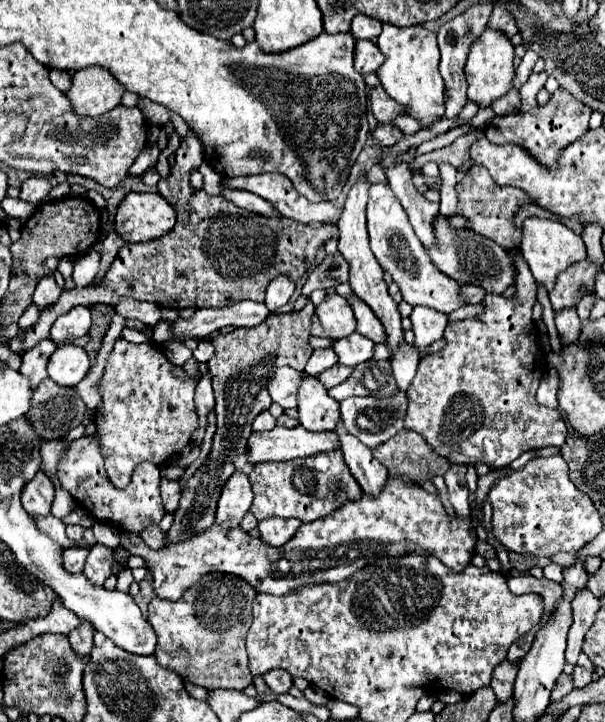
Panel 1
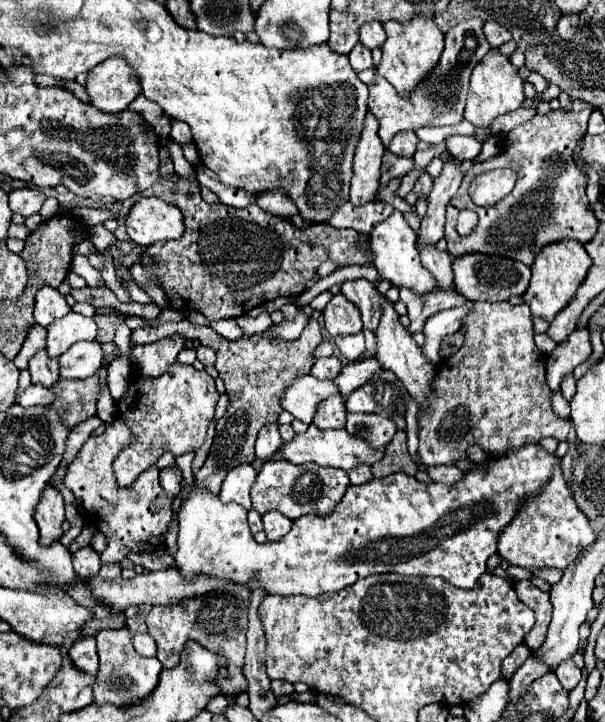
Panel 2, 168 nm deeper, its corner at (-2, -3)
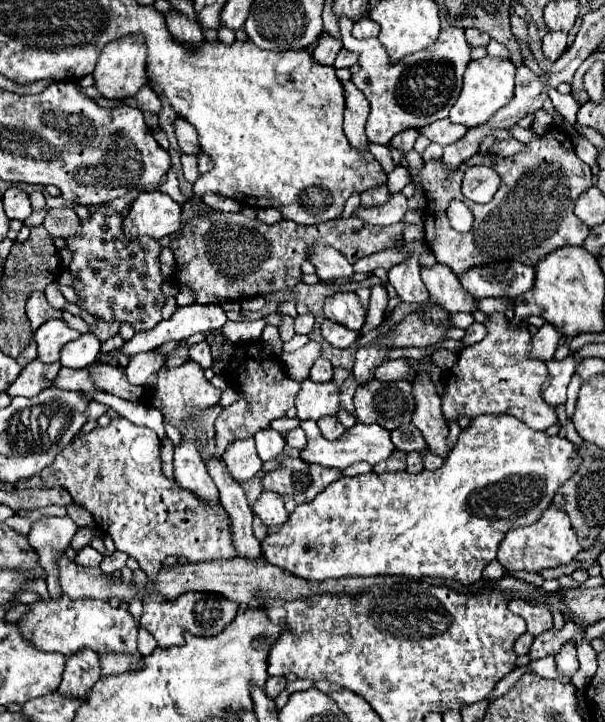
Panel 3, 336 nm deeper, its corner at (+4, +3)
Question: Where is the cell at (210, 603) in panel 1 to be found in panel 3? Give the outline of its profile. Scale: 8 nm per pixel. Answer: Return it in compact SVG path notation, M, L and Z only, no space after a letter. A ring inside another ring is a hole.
M188 592L182 594L176 600L160 598L160 594L150 594L144 600L144 612L140 618L140 626L148 630L156 642L158 648L170 648L182 644L182 632L190 632L194 636L218 636L226 626L234 622L238 614L238 604L212 592Z

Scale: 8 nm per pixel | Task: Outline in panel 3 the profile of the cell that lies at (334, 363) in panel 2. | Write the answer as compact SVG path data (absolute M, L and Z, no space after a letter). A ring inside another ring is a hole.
M318 358L316 362L314 362L314 366L312 366L312 370L310 370L310 378L314 380L314 382L328 382L328 380L332 380L332 364L330 364L330 360L326 360L326 358Z

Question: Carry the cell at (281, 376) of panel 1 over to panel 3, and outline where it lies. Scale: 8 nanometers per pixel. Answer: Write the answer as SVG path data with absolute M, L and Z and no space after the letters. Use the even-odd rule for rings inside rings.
M306 378L296 394L296 410L300 420L318 420L338 412L338 386L334 382L312 382Z

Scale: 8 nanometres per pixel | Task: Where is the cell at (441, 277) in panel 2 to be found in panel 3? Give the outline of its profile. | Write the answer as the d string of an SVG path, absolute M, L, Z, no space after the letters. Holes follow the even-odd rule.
M434 264L432 268L422 268L422 282L426 284L428 292L430 292L430 298L436 300L444 310L448 312L476 312L476 298L472 298L458 282L456 274L444 266L444 264Z

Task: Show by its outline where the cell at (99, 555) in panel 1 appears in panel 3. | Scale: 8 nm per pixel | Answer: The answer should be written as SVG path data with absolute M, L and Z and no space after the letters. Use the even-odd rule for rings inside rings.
M112 418L108 426L94 428L86 436L76 436L68 450L56 456L52 466L44 469L44 474L32 478L28 488L64 488L72 494L74 504L84 506L96 520L96 524L114 540L116 550L126 552L136 558L140 568L148 574L148 578L156 578L162 568L162 560L166 556L184 556L188 562L204 562L204 560L220 560L234 558L236 550L232 546L230 518L220 510L208 510L208 506L200 506L188 490L180 490L174 480L162 476L160 470L160 440L152 430L136 426L126 418Z

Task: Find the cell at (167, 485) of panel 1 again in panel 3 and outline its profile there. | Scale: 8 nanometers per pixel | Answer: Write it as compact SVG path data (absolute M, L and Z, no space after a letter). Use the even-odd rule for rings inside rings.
M164 438L162 448L160 448L160 456L162 456L162 472L166 478L172 478L172 454L174 454L174 446L168 438Z

